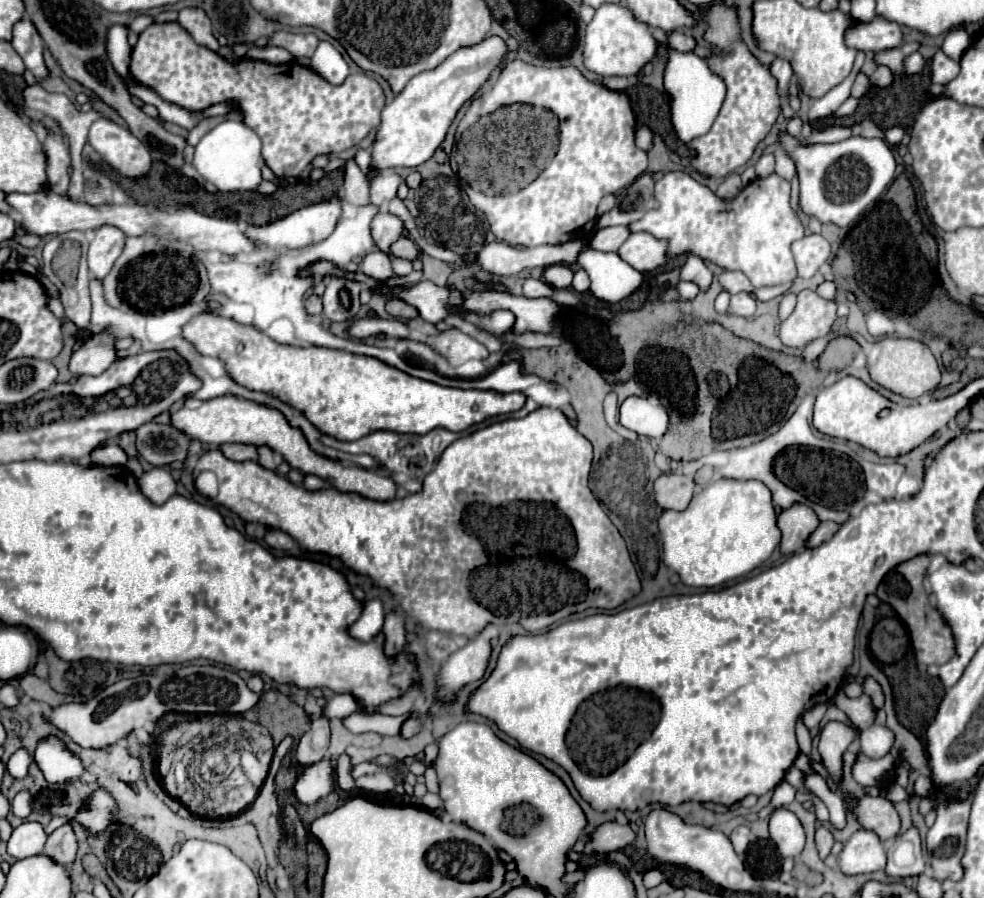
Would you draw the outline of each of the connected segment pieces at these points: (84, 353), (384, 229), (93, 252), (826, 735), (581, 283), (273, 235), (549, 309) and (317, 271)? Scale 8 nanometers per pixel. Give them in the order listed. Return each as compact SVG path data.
M93 336L71 356L69 370L73 376L99 376L115 362L115 348L103 342L103 336Z
M379 210L377 216L371 220L371 234L379 246L379 250L389 252L389 244L403 234L403 220L391 212Z
M103 226L95 230L93 240L89 244L89 254L87 254L89 272L93 274L93 278L103 280L109 274L109 270L113 268L113 262L123 250L123 244L125 244L125 234L119 228Z
M827 722L821 730L821 740L819 740L819 754L821 754L821 764L825 766L829 778L835 784L841 784L843 780L843 752L847 746L853 742L857 732L843 722Z
M575 270L575 278L573 278L573 288L577 290L577 292L587 292L589 290L589 286L591 286L591 280L589 280L589 276L587 276L587 272L585 270Z
M333 196L331 200L323 200L317 204L309 204L303 206L291 214L287 214L285 218L279 218L275 222L263 224L263 226L253 226L249 224L245 230L245 236L249 240L253 240L257 244L257 248L265 248L265 250L281 250L281 248L305 248L309 244L317 244L323 242L333 230L337 220L341 218L341 198Z
M481 292L477 300L473 300L473 308L481 308L481 312L489 312L489 308L509 308L517 316L515 334L521 332L551 332L553 320L557 316L557 302L549 298L525 298L505 292Z
M321 262L321 264L311 264L307 270L303 270L303 274L313 274L313 276L319 276L319 278L333 276L333 274L343 276L343 272L341 272L339 268L335 268L333 264L325 264L325 262Z

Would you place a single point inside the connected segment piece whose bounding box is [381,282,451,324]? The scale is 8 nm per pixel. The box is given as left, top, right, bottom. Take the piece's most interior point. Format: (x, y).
(426, 297)

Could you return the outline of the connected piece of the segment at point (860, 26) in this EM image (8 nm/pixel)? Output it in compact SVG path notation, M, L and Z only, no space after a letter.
M879 16L873 22L857 22L847 34L845 42L851 48L863 52L883 52L903 44L901 26L889 20L881 20Z

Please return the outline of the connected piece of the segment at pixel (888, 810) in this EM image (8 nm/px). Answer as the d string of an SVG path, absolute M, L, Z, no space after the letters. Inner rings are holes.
M883 796L849 798L849 810L857 816L865 830L875 832L881 840L891 840L899 832L899 814Z

